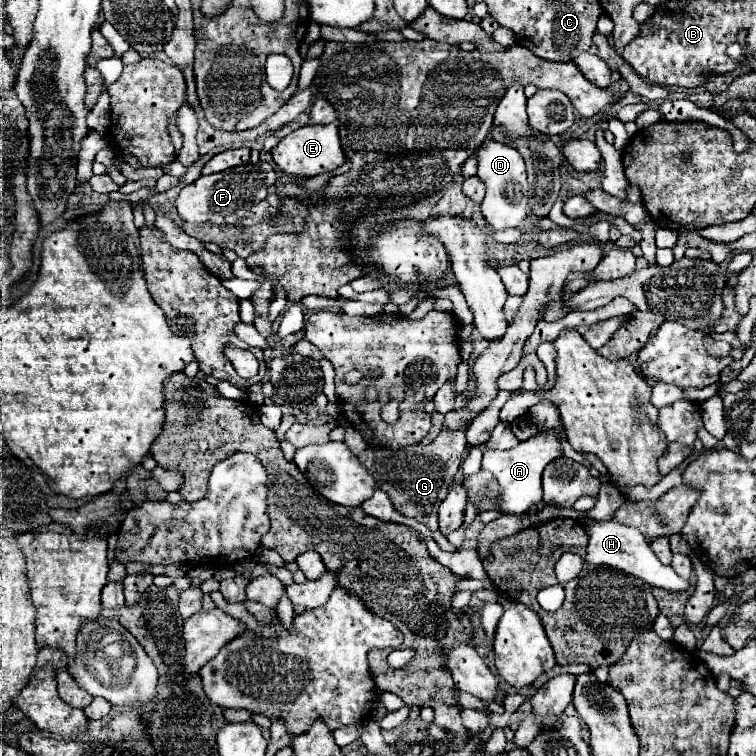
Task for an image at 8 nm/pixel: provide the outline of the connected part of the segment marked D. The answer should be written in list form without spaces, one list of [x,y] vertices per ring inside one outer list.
[[[487,138],[477,148],[477,176],[485,184],[485,198],[481,202],[481,214],[485,222],[495,230],[517,228],[523,224],[529,206],[527,206],[527,174],[525,162],[515,146],[497,142],[495,138]]]

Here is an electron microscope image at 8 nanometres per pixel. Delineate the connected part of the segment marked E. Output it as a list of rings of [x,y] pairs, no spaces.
[[[337,122],[325,124],[325,126],[303,126],[303,128],[297,128],[295,132],[291,132],[289,136],[285,136],[271,150],[271,156],[273,156],[275,168],[279,172],[293,174],[293,176],[305,176],[305,178],[337,170],[339,166],[345,164],[345,154],[341,150]]]

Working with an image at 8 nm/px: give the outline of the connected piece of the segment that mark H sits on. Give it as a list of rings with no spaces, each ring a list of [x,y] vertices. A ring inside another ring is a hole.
[[[593,522],[585,526],[587,536],[589,536],[589,544],[587,544],[587,556],[585,560],[589,564],[595,566],[613,566],[619,570],[625,570],[631,576],[637,576],[645,582],[649,582],[651,586],[669,590],[669,592],[679,592],[679,590],[689,590],[689,582],[679,578],[677,572],[671,566],[663,566],[659,562],[659,558],[655,556],[655,552],[651,550],[649,542],[645,540],[645,536],[631,526],[619,524],[619,522]]]

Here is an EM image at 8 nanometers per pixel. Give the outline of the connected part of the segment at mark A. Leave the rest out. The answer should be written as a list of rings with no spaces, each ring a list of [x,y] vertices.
[[[557,430],[539,432],[537,436],[519,442],[511,450],[485,450],[483,468],[493,472],[495,480],[503,488],[503,496],[497,510],[505,510],[509,514],[523,514],[527,512],[529,506],[541,502],[541,474],[545,466],[559,456],[563,456],[563,448],[561,448],[561,434]]]

